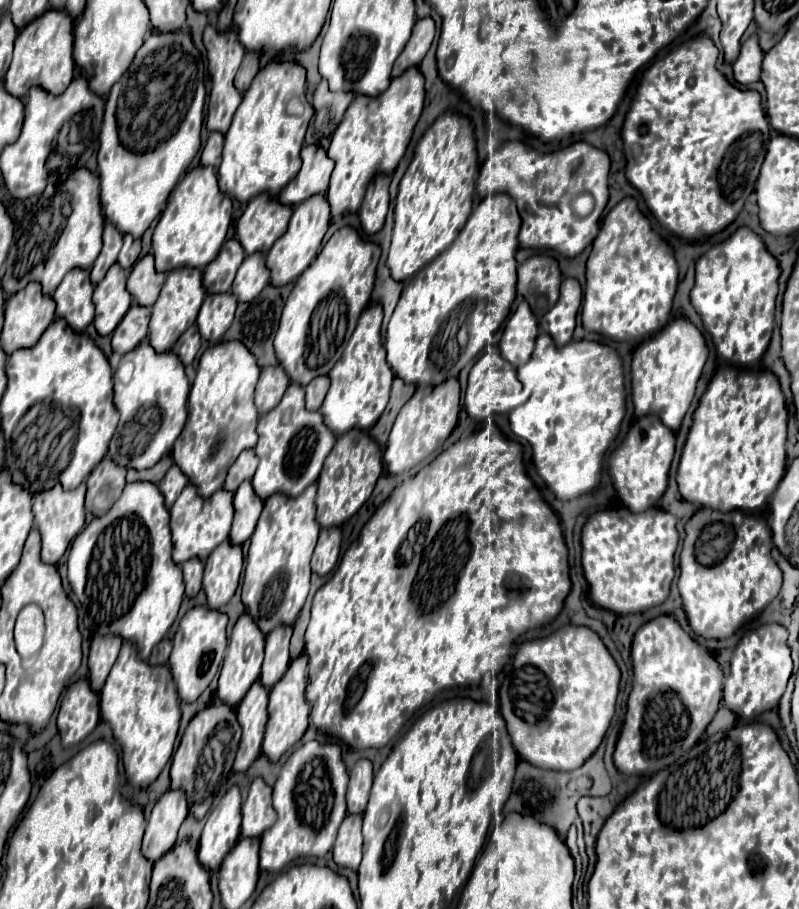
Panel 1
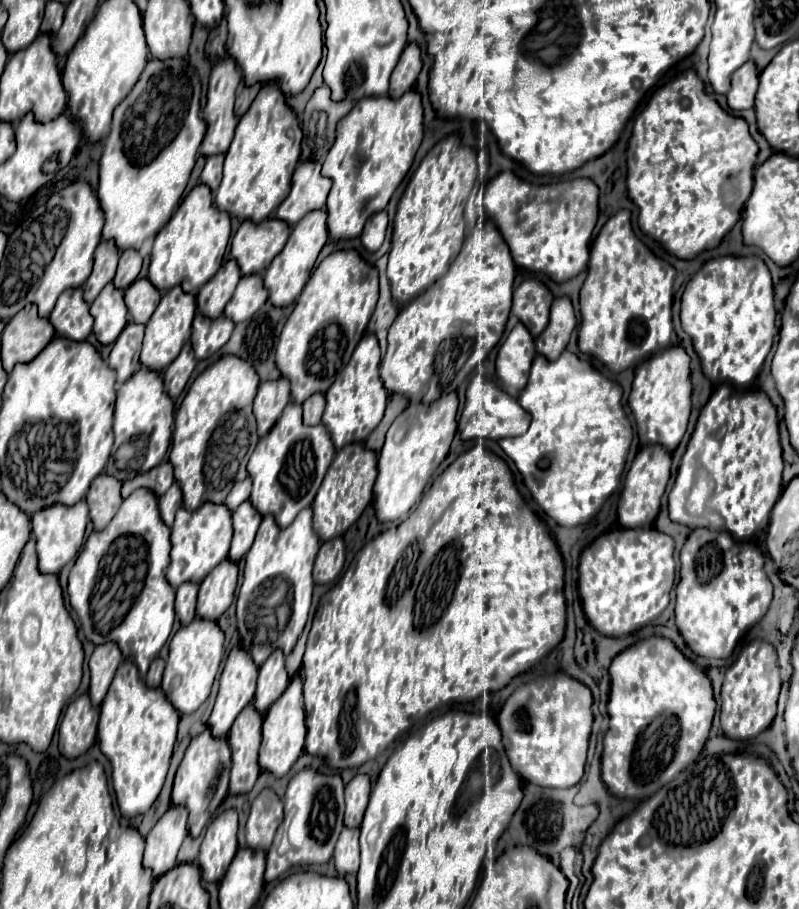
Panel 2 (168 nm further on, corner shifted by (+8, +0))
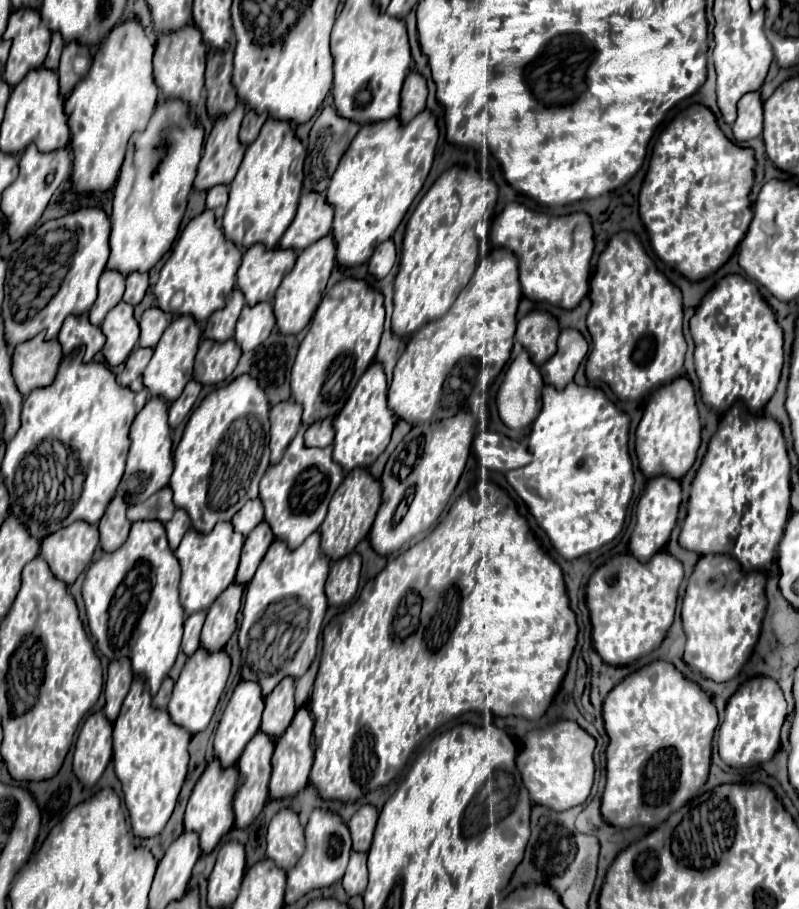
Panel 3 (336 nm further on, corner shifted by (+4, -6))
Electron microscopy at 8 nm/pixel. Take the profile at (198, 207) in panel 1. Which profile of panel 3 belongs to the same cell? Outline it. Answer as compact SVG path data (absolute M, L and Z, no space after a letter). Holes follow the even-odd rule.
M200 212L186 224L170 248L170 256L164 262L160 278L152 288L156 304L164 312L192 314L198 322L208 320L214 310L224 306L226 294L234 288L240 258L242 250L224 238L222 230L216 226L214 212Z

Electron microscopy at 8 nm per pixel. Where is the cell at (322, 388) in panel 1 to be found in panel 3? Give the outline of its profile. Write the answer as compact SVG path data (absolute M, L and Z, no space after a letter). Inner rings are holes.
M330 416L310 424L306 434L304 434L304 444L306 446L324 448L324 446L332 444L332 440L334 440L334 428L332 428L332 418Z

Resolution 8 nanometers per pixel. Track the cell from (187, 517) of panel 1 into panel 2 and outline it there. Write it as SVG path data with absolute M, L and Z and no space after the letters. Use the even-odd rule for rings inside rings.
M204 504L196 512L178 510L172 526L172 552L170 566L166 570L166 580L170 586L178 588L184 582L202 582L208 572L212 572L222 560L228 558L232 540L232 512L226 506Z

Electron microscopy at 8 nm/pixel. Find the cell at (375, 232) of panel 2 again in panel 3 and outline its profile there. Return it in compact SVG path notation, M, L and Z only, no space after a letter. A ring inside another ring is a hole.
M384 240L382 244L376 246L374 254L368 260L368 268L376 278L384 278L390 268L396 262L396 250L394 250L394 242L392 240Z

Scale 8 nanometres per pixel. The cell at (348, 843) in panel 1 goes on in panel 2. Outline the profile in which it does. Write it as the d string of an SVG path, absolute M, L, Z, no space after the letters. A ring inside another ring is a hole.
M344 828L340 834L340 840L334 850L334 864L336 870L344 874L356 874L360 866L360 844L358 844L360 830L358 828Z

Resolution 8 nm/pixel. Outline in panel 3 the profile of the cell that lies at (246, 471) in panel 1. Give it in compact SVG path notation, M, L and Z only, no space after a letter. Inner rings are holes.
M256 498L256 500L248 500L240 512L232 518L232 524L234 524L234 530L240 532L240 534L248 534L248 530L252 530L252 526L256 526L256 522L262 522L264 520L264 508L262 508L262 502Z

